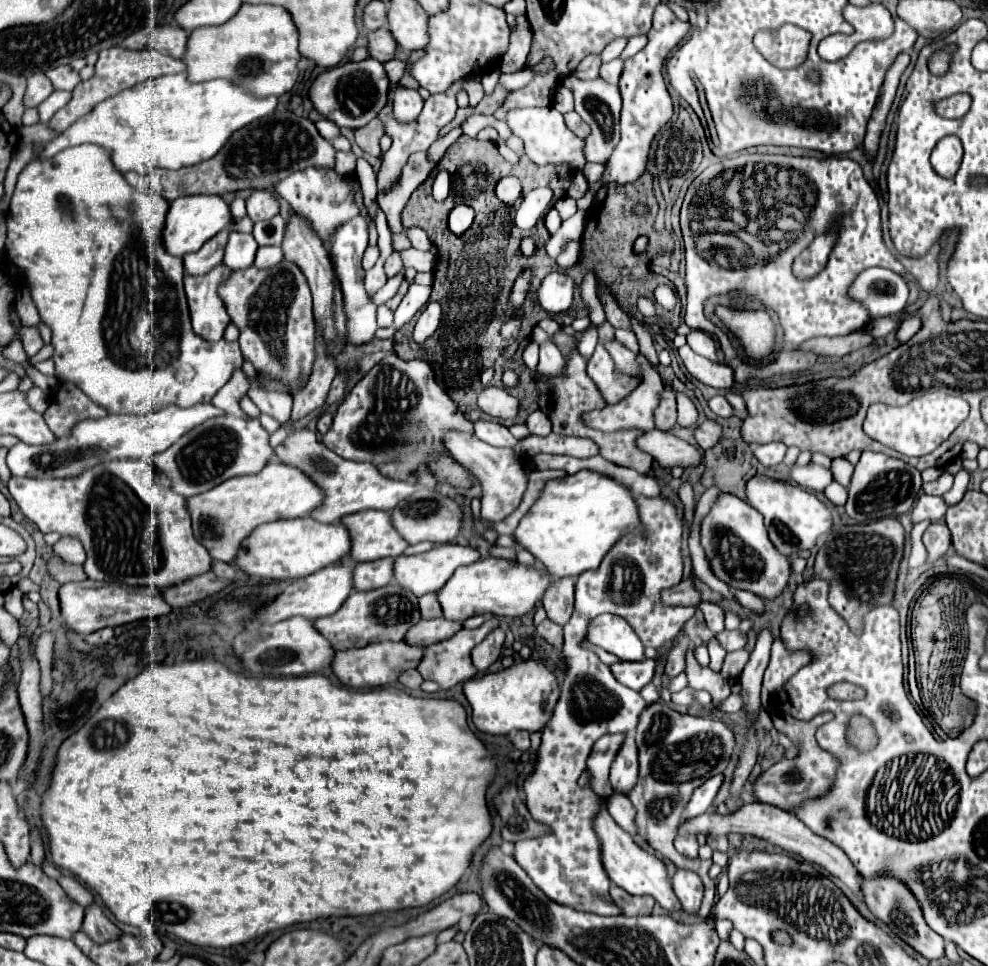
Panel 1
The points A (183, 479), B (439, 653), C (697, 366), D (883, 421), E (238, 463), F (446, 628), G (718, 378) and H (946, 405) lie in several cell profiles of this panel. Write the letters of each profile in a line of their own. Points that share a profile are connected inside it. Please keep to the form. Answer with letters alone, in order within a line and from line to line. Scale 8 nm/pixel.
A E
B
C G
D H
F

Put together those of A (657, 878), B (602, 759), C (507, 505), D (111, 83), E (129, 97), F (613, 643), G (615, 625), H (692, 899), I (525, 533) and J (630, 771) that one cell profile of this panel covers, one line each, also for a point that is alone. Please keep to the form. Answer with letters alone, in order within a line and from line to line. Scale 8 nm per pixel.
A
B
C
D
E
F G
H
I
J

